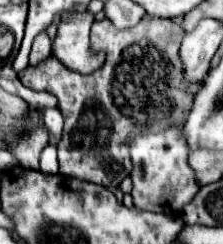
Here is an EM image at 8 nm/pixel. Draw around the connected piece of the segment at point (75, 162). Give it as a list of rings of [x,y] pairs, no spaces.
[[[143,16],[133,30],[113,30],[105,20],[95,22],[95,26],[103,32],[97,36],[107,44],[101,48],[105,52],[103,68],[83,76],[49,56],[39,66],[27,66],[19,80],[31,90],[55,94],[59,110],[65,118],[71,118],[71,126],[63,128],[63,138],[57,144],[59,172],[105,188],[117,188],[131,174],[129,140],[185,122],[203,82],[193,90],[189,88],[189,92],[183,84],[183,62],[179,58],[183,32],[177,22]]]

